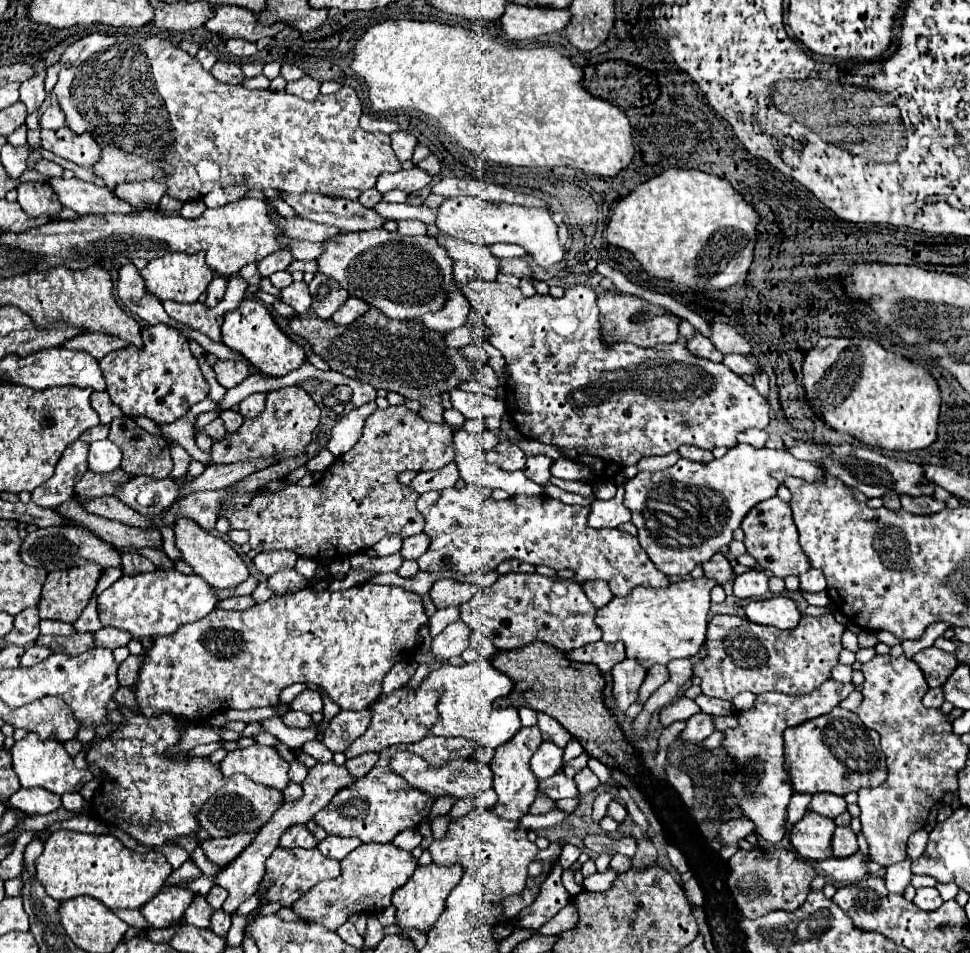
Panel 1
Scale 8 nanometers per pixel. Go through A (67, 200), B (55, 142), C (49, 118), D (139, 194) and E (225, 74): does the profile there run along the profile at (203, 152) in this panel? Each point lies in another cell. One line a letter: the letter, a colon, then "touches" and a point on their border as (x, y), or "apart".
A: touches (107, 187)
B: touches (92, 137)
C: touches (62, 111)
D: touches (144, 180)
E: touches (222, 81)

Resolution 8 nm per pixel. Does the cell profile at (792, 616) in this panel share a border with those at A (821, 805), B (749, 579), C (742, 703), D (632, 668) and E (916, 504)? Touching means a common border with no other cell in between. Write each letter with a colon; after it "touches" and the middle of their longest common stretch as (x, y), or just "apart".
A: apart
B: touches (759, 598)
C: apart
D: apart
E: apart

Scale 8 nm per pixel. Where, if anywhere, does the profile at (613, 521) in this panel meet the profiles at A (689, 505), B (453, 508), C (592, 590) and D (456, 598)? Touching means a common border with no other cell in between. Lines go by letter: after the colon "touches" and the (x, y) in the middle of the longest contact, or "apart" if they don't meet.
A: touches (624, 503)
B: touches (596, 527)
C: apart
D: apart

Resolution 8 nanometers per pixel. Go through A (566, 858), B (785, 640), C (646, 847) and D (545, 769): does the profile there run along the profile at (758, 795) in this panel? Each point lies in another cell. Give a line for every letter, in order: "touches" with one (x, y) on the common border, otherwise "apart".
A: apart
B: touches (794, 694)
C: apart
D: apart

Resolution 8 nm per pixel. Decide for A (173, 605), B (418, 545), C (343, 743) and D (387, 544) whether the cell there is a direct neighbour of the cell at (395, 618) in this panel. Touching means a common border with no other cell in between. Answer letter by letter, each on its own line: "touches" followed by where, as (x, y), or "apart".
A: touches (184, 623)
B: apart
C: touches (354, 710)
D: apart

